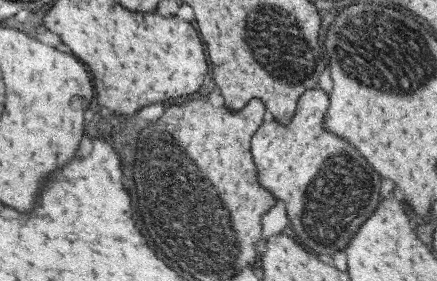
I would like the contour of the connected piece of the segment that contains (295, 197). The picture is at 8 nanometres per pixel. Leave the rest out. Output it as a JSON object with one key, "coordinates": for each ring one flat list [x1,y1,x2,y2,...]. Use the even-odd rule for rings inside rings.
{"coordinates":[[319,87,311,88,298,99,290,122,281,124,274,119,264,122,252,138,252,158,256,162,260,186,284,202,298,240,310,246,322,260,324,256,344,250,362,222,374,214,380,204,382,182,380,174,354,146,326,132,323,120,328,104,326,92],[332,242,340,242,340,248,332,246]]}

